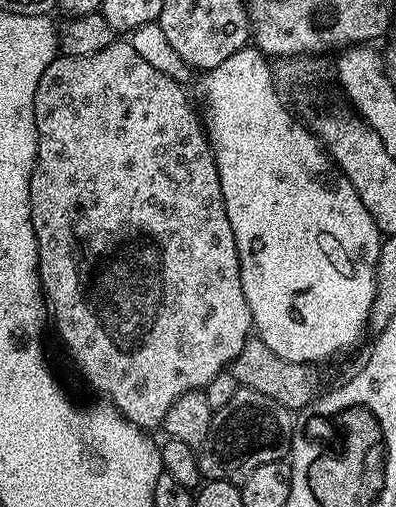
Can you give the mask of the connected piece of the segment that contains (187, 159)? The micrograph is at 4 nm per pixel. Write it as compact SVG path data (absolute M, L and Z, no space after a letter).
M117 40L91 56L57 56L50 68L42 72L38 92L34 92L36 163L30 180L30 212L38 240L40 289L44 291L50 322L56 325L56 334L76 361L81 376L100 393L97 395L111 402L123 418L130 419L145 432L155 431L155 426L156 429L163 427L166 412L178 396L208 386L214 376L229 369L254 330L250 304L246 304L246 292L242 292L234 228L230 228L230 216L226 216L226 204L222 200L216 155L212 153L201 115L200 118L196 115L180 84L166 72L158 72L154 64L142 60L134 52L131 41Z

